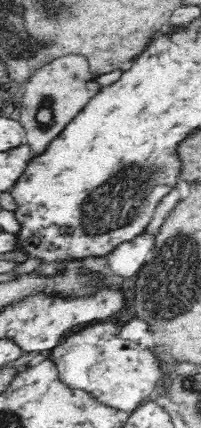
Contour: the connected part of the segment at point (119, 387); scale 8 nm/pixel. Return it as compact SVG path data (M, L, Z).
M104 322L104 324L90 325L86 330L80 330L68 336L54 349L50 350L50 359L54 361L59 372L59 379L65 388L80 388L88 390L90 394L100 403L116 410L124 412L134 412L140 405L146 402L146 398L154 392L154 388L161 384L162 371L160 360L154 356L152 349L144 349L138 343L119 337L116 326Z

